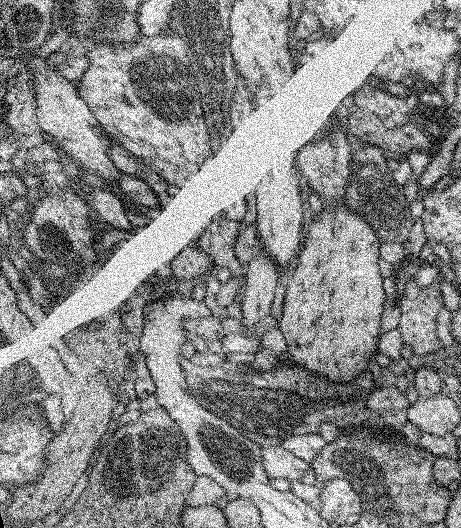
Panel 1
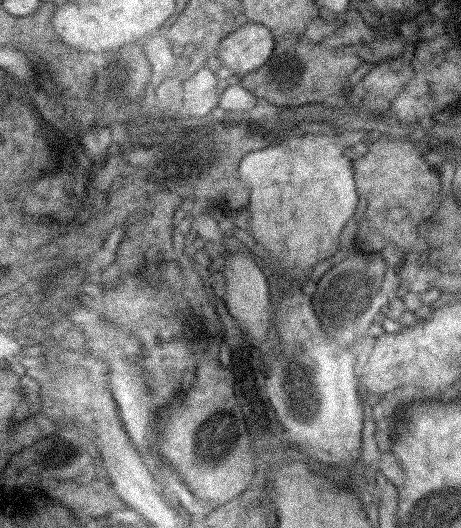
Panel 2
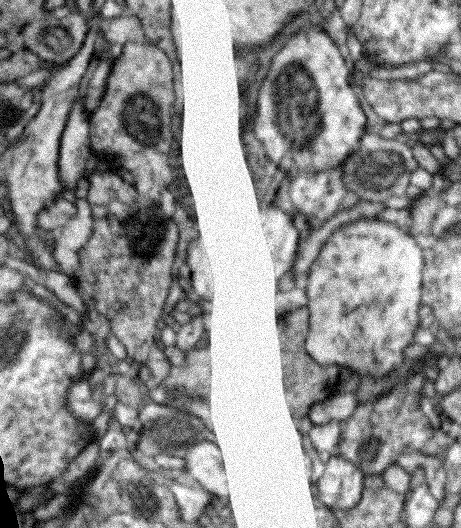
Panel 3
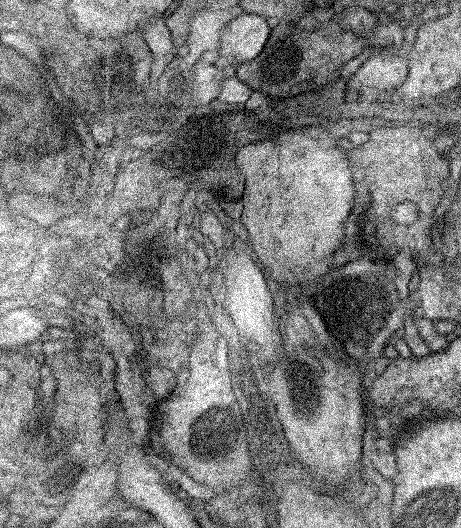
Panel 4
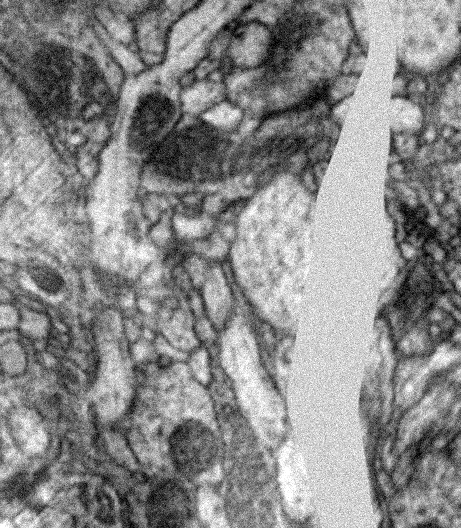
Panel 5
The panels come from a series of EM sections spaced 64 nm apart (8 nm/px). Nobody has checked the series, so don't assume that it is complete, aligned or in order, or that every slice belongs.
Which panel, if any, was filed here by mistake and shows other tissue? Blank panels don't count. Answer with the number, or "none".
none

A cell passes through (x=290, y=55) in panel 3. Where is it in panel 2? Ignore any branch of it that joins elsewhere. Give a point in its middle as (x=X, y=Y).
(x=311, y=383)

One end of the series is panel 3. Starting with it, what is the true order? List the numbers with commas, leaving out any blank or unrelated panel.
3, 2, 4, 1, 5

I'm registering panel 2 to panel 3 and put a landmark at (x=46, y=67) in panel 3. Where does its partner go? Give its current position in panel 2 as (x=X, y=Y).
(x=115, y=503)

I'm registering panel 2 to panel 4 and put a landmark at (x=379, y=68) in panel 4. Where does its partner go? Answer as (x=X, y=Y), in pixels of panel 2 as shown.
(x=378, y=82)

